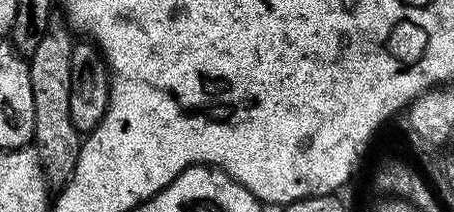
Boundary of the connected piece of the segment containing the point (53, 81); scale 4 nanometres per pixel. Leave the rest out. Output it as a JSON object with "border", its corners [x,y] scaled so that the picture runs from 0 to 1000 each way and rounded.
{"border":[[[106,137],[104,160],[86,179],[81,226],[64,255],[73,377],[73,528],[77,533],[73,689],[86,712],[86,750],[106,863],[123,887],[137,882],[156,840],[174,750],[178,684],[174,613],[161,604],[161,547],[152,547],[161,160],[154,137],[137,137]]]}

